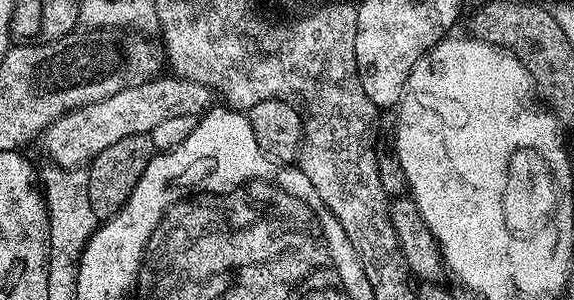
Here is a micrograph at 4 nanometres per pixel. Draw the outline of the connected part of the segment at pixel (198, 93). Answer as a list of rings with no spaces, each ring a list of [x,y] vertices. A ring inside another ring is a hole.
[[[160,76],[145,84],[130,86],[129,88],[117,92],[117,96],[109,96],[105,100],[97,100],[93,104],[85,104],[76,110],[70,110],[68,114],[58,118],[54,124],[47,127],[41,135],[41,143],[47,149],[47,154],[59,166],[64,166],[64,171],[75,172],[75,169],[86,167],[109,144],[117,144],[117,140],[125,140],[125,136],[137,136],[138,134],[151,134],[157,124],[162,124],[164,120],[170,120],[177,116],[193,116],[198,119],[216,105],[217,94],[205,84],[197,84],[197,80],[189,80],[178,76]]]

